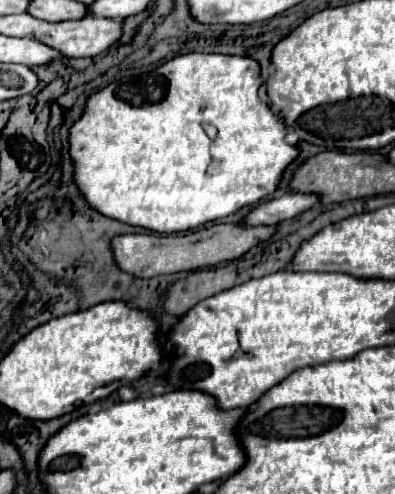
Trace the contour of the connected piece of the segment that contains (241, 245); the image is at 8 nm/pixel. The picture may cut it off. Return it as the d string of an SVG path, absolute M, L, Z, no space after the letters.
M218 225L216 233L210 231L190 231L174 235L118 235L112 239L112 257L116 265L140 279L150 279L166 273L192 271L204 265L216 265L220 261L236 259L244 255L250 247L268 239L274 233L274 227L240 227L240 225Z

